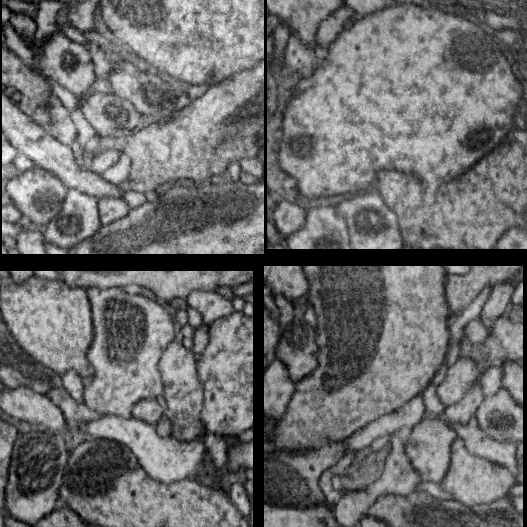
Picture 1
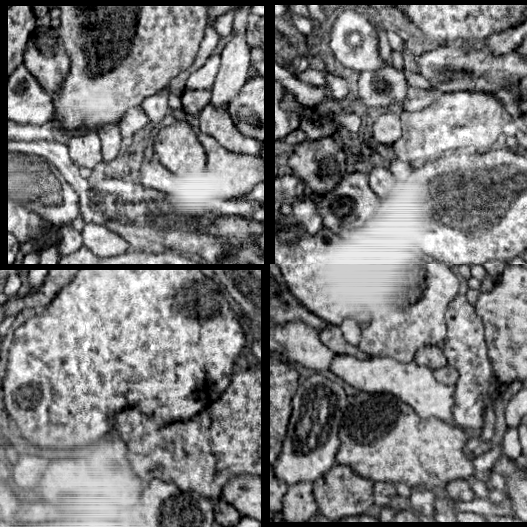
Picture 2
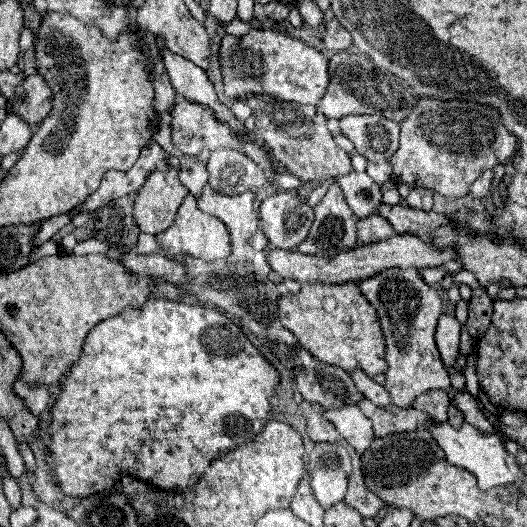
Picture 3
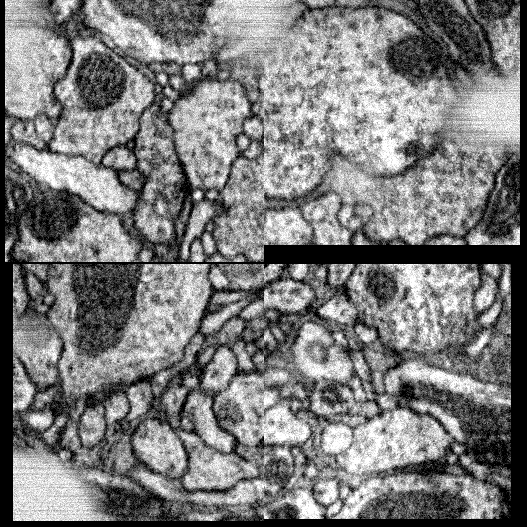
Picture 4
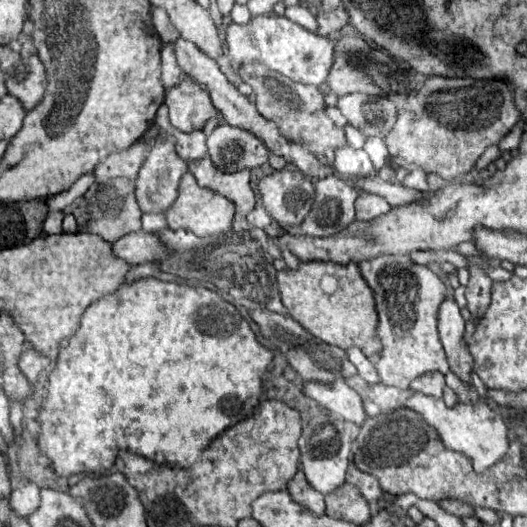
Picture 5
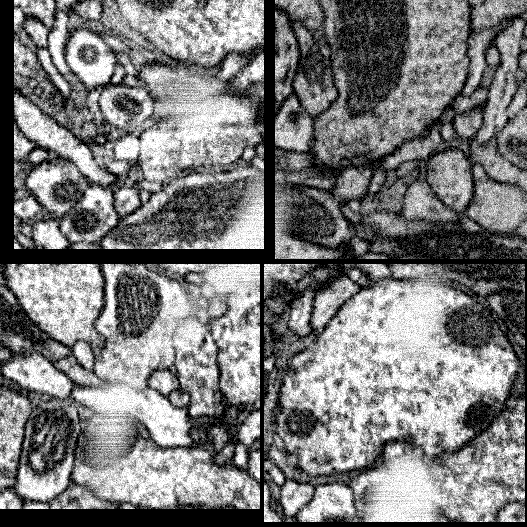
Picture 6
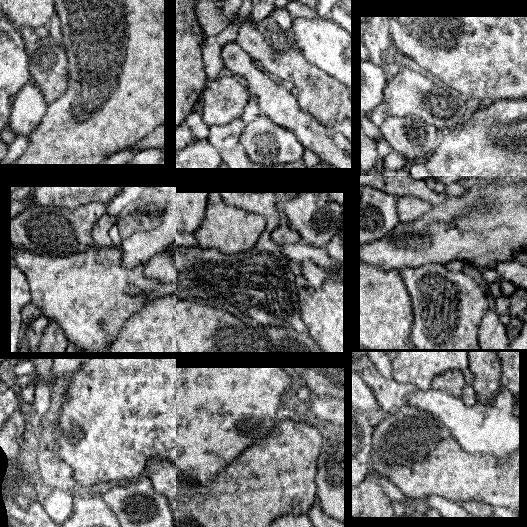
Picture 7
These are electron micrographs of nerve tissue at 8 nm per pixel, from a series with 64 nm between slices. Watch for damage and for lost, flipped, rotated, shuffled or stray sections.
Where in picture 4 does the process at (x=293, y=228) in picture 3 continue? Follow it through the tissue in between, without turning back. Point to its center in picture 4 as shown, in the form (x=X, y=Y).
(x=269, y=467)

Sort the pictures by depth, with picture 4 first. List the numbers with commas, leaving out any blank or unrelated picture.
4, 2, 6, 1, 7, 5, 3

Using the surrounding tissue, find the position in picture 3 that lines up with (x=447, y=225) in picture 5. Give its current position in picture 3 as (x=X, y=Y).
(x=448, y=245)

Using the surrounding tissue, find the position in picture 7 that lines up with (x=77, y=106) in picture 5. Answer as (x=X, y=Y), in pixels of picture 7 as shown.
(x=101, y=93)

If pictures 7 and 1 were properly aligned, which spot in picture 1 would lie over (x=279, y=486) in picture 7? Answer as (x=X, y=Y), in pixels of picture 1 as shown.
(x=513, y=198)

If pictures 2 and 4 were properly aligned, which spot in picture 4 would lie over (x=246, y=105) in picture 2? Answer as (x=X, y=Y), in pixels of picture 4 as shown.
(x=230, y=405)

